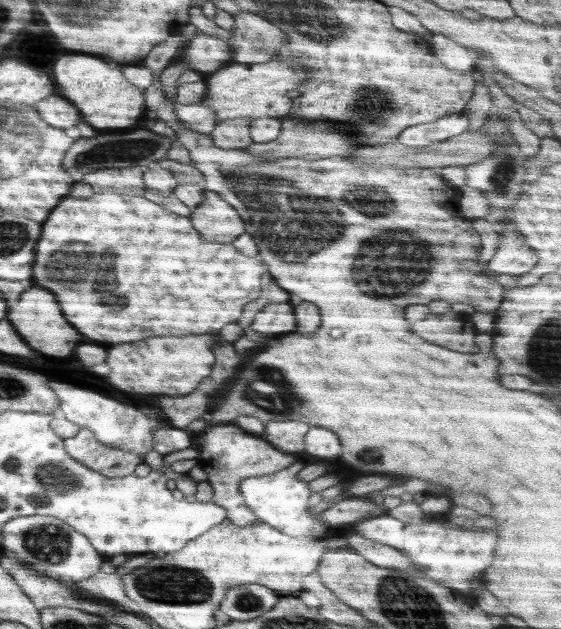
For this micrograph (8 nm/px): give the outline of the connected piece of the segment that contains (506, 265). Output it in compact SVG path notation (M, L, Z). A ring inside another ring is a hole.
M512 218L502 220L502 224L504 238L496 248L496 254L488 262L488 268L496 274L512 274L512 276L530 272L530 268L538 262L536 252L522 242L522 234L516 232Z

